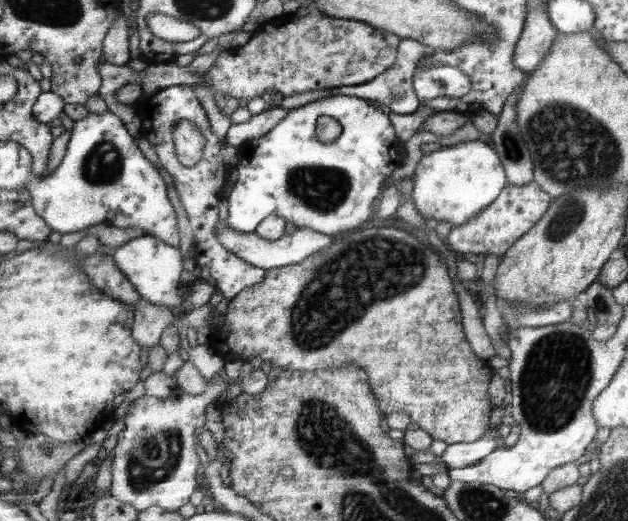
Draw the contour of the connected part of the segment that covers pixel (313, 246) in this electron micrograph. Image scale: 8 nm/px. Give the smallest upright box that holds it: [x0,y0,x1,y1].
[217,221,333,271]

